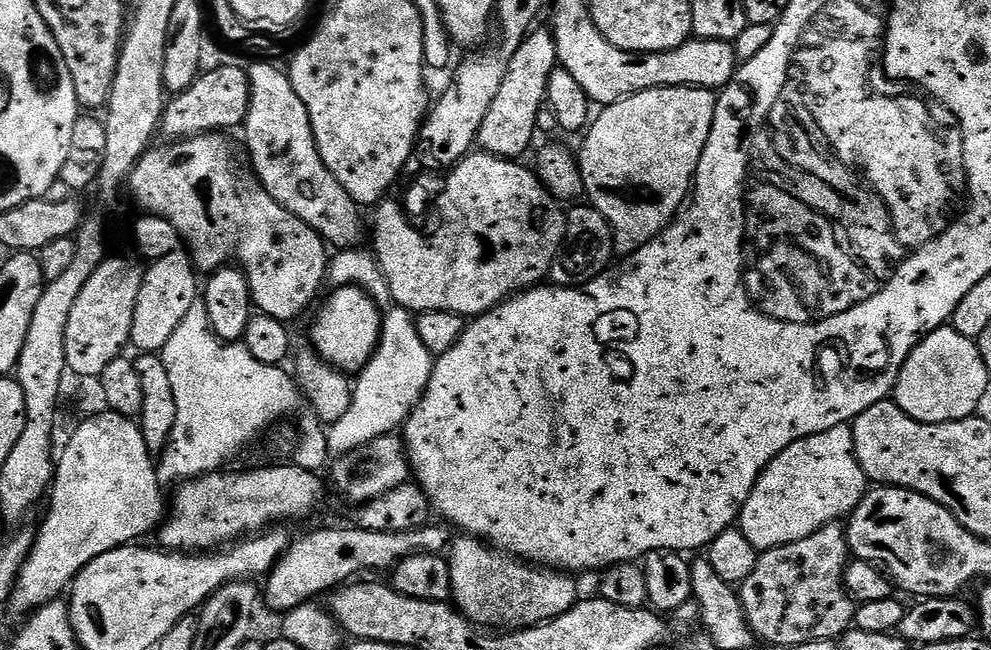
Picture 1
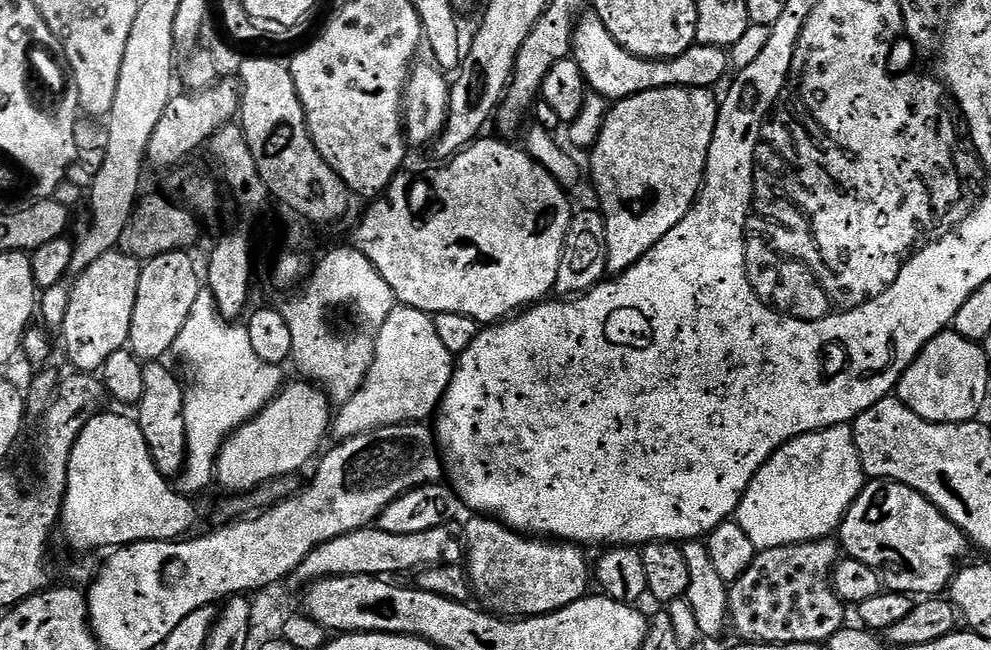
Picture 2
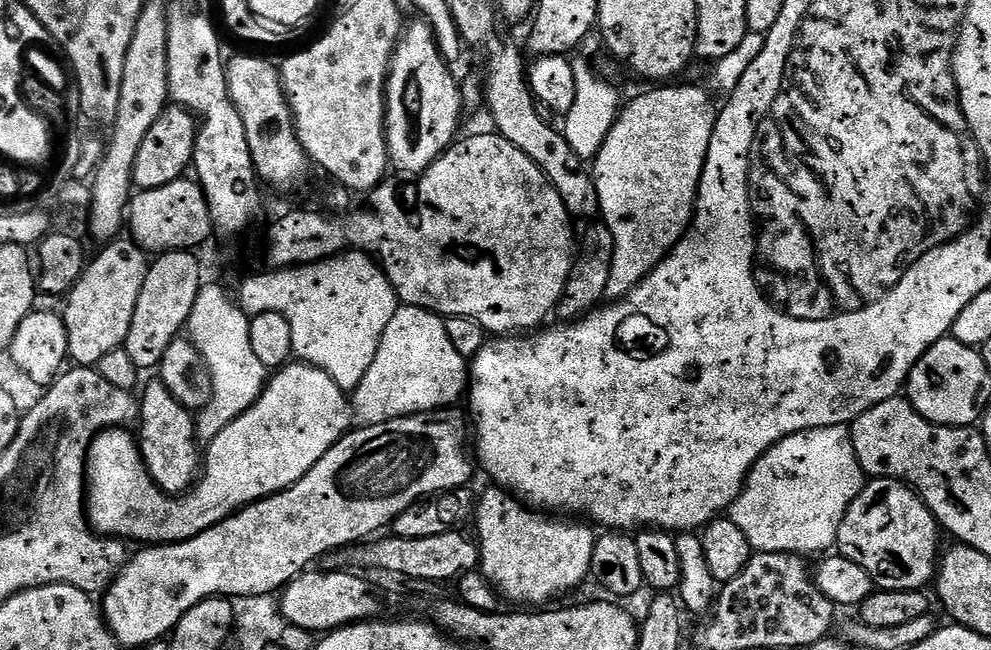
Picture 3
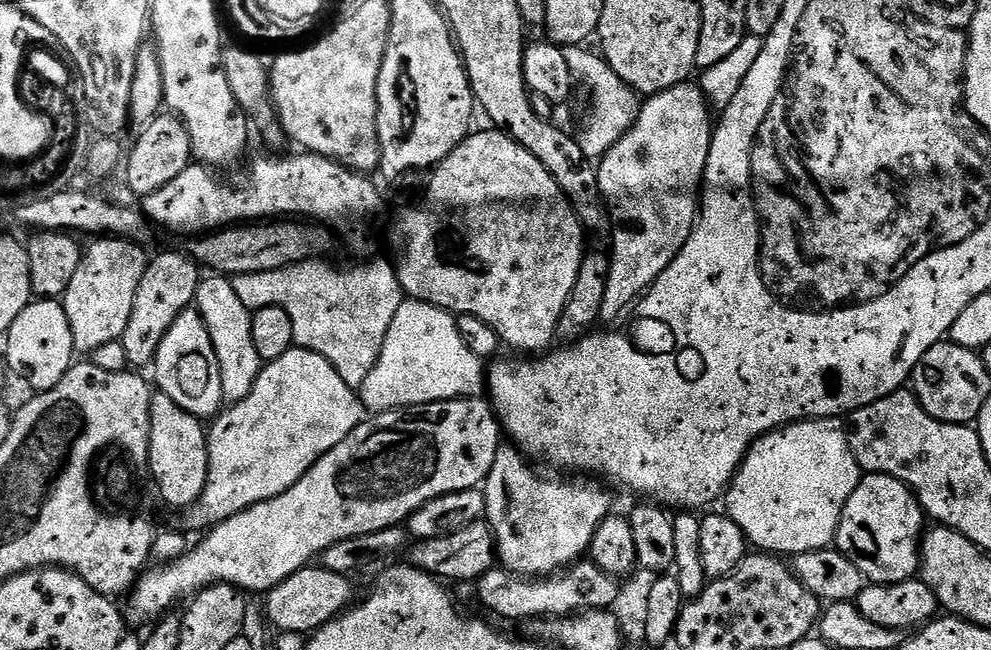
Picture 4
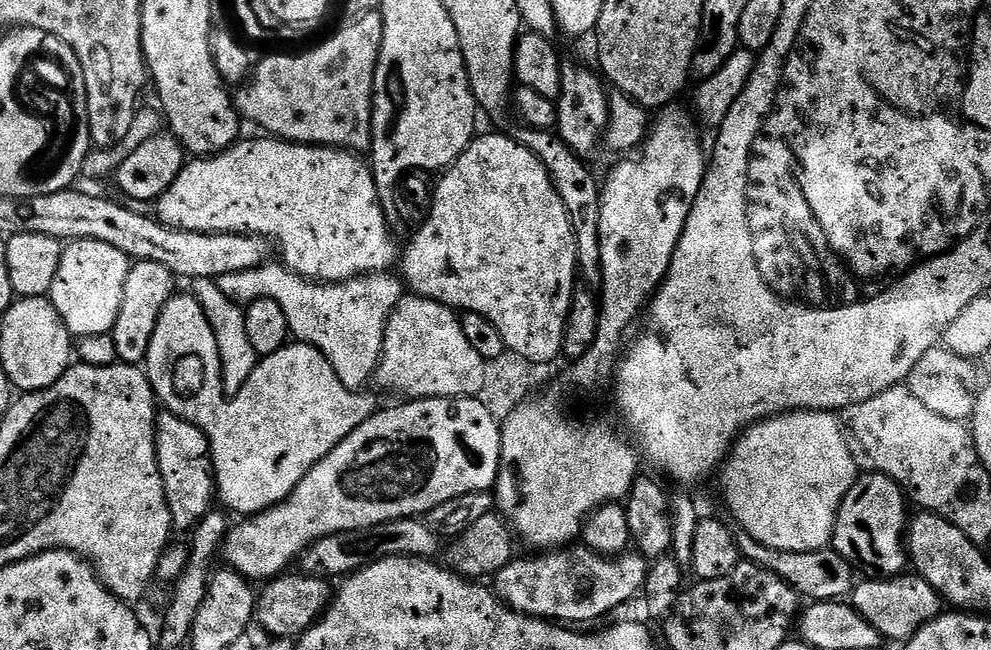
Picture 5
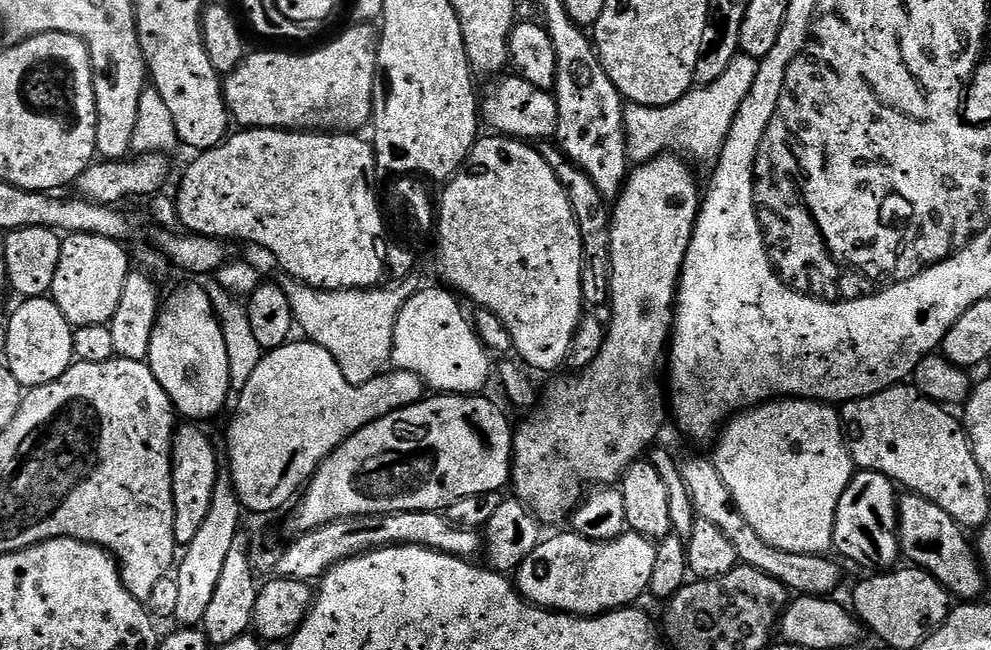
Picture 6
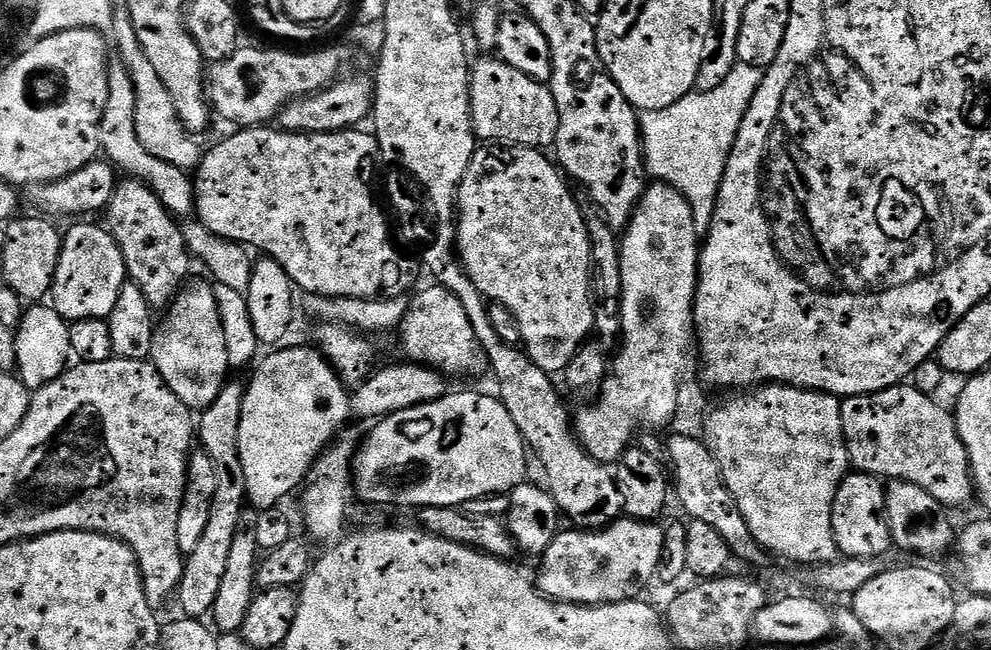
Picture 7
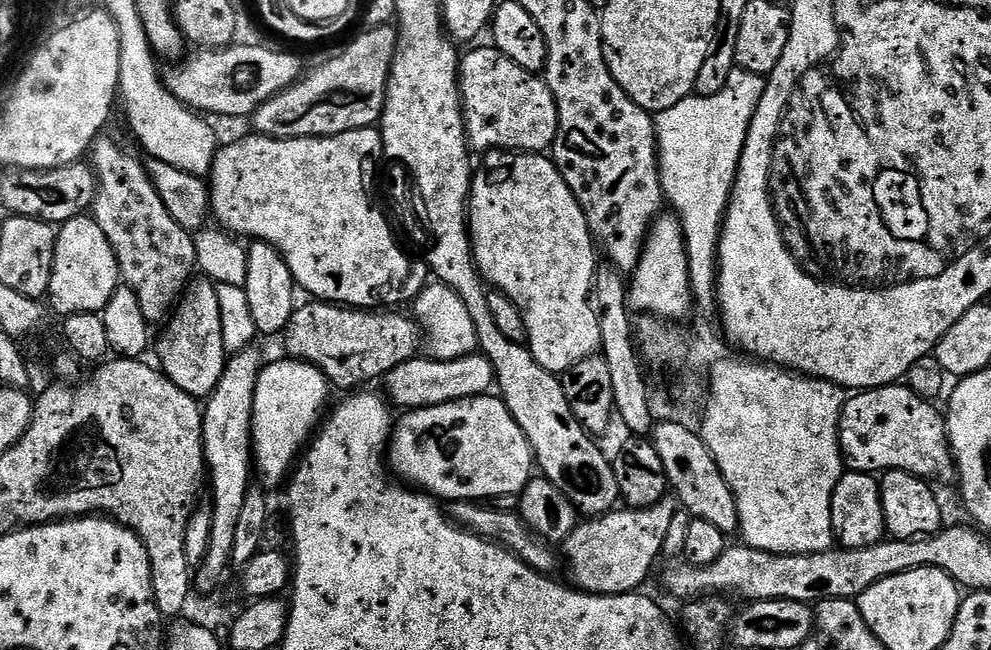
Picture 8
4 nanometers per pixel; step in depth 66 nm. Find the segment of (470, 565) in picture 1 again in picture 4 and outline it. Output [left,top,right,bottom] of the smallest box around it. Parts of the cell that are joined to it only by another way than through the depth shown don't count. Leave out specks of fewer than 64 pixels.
[482,447,613,578]

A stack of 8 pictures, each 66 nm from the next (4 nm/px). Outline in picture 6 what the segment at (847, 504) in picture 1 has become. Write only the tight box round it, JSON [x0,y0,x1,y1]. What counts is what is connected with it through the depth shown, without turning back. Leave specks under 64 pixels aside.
[710,398,854,556]

